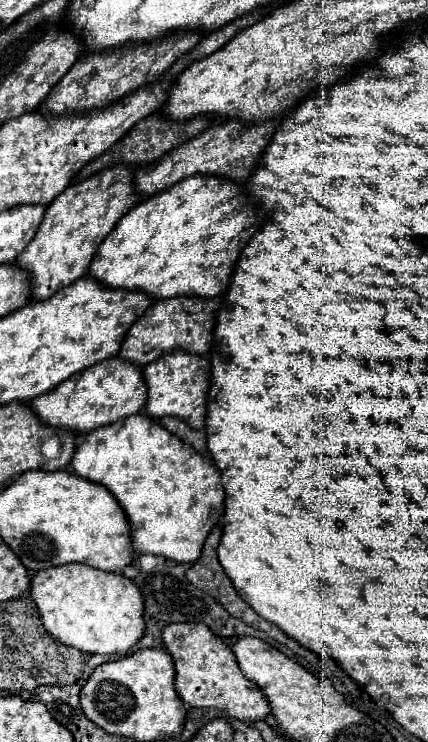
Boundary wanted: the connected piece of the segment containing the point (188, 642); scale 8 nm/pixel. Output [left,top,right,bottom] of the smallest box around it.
[162,622,270,722]

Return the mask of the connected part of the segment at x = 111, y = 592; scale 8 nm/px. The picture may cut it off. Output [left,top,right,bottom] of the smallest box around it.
[30,564,144,654]

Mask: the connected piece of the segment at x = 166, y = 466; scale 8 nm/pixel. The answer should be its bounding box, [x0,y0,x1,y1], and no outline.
[70,414,224,564]

